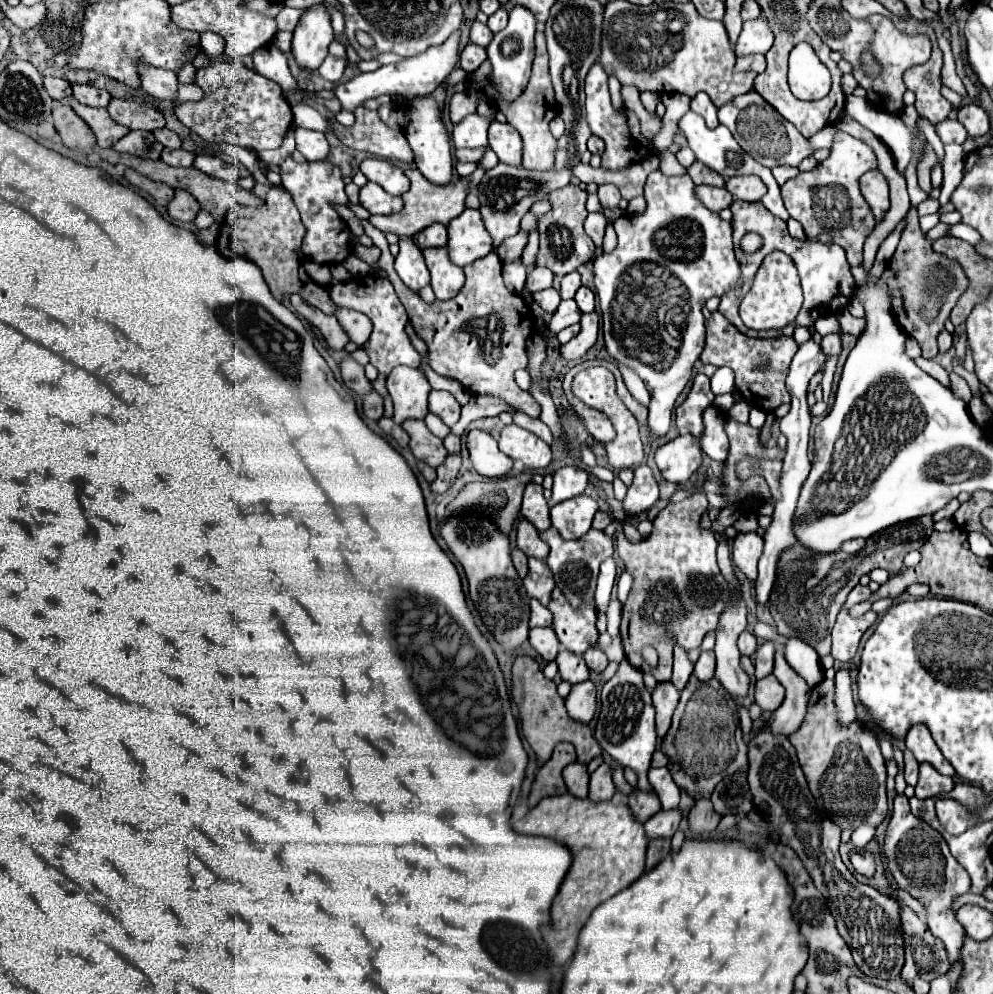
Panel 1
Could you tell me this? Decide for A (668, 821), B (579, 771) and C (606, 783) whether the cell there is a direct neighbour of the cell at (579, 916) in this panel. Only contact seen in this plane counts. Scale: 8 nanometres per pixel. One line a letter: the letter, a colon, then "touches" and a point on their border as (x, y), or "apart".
A: touches (645, 831)
B: touches (575, 795)
C: touches (599, 801)

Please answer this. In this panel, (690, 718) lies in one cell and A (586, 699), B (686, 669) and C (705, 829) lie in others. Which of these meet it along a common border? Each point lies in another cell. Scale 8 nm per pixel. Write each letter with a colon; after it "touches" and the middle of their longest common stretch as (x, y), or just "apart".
A: apart
B: touches (686, 682)
C: touches (702, 796)

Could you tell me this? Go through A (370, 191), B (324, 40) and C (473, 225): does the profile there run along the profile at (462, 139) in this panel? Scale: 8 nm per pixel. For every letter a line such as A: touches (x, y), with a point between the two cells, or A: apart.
A: apart
B: apart
C: apart

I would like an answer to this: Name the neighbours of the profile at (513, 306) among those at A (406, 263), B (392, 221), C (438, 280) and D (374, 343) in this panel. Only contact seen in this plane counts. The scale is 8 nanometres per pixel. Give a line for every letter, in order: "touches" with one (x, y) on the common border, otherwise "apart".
A: touches (402, 279)
B: touches (375, 227)
C: touches (458, 290)
D: touches (397, 296)

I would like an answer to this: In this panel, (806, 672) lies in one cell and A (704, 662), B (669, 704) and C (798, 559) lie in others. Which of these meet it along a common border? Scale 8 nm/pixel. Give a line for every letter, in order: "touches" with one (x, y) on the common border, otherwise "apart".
A: apart
B: apart
C: touches (807, 644)

